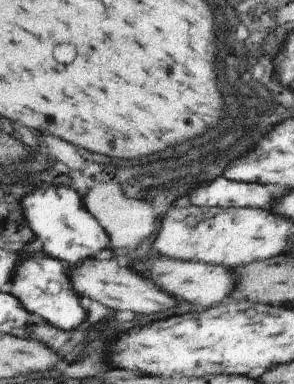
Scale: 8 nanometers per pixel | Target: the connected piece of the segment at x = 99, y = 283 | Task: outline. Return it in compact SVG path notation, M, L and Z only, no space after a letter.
M105 258L105 260L83 260L81 264L71 266L69 270L69 284L73 288L73 292L77 292L83 298L93 298L103 306L109 306L111 310L129 310L135 314L157 314L157 312L165 312L165 310L173 310L175 300L165 291L159 290L157 285L145 279L123 266L119 266L117 262L113 262L114 258Z

